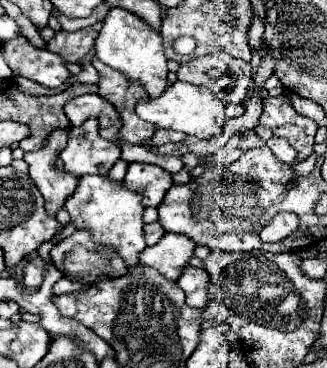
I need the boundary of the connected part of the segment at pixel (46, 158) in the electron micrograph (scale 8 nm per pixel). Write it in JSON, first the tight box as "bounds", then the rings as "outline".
{"bounds":[24,129,78,215],"outline":[[[56,129],[56,133],[52,131],[46,141],[46,147],[34,153],[26,153],[24,161],[30,165],[30,177],[44,197],[46,213],[56,215],[58,209],[62,209],[64,201],[74,193],[78,179],[66,171],[62,173],[56,169],[56,159],[68,141],[68,133],[64,129]]]}

